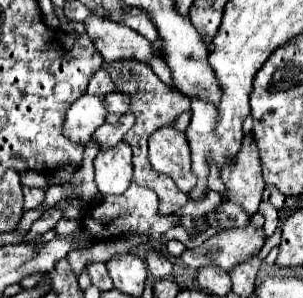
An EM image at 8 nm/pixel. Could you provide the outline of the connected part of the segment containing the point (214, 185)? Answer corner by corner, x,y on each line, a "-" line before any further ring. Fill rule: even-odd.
212,169
212,173
208,175
208,189
210,189
210,191
216,191
216,193
220,193
220,195
226,193
226,185
224,185
222,179
220,179
220,169

